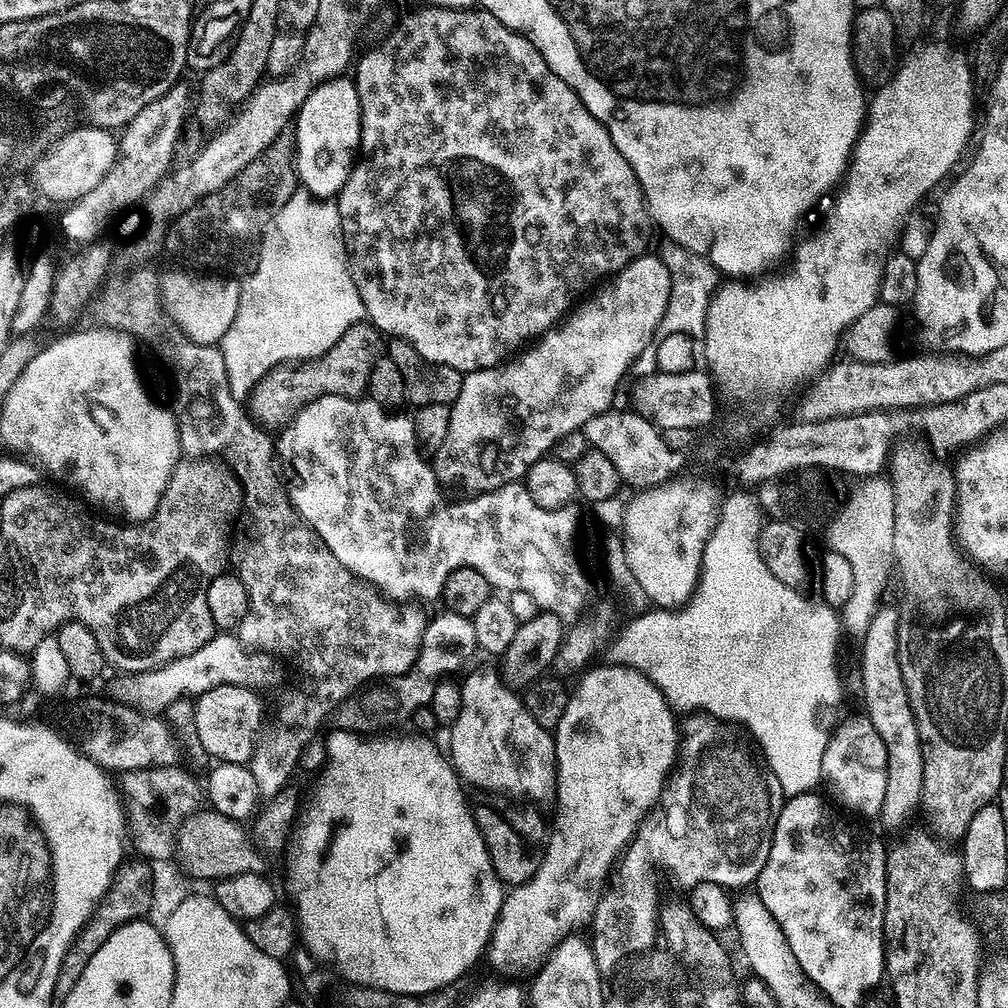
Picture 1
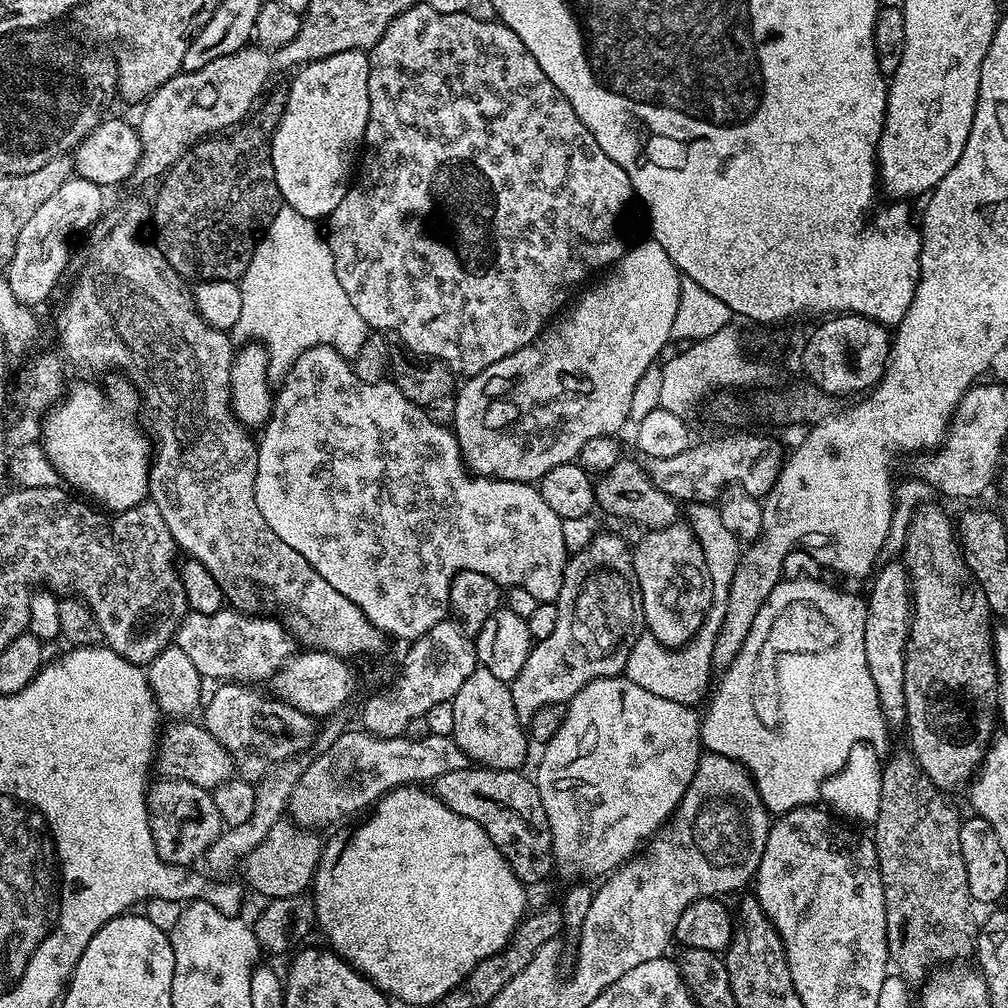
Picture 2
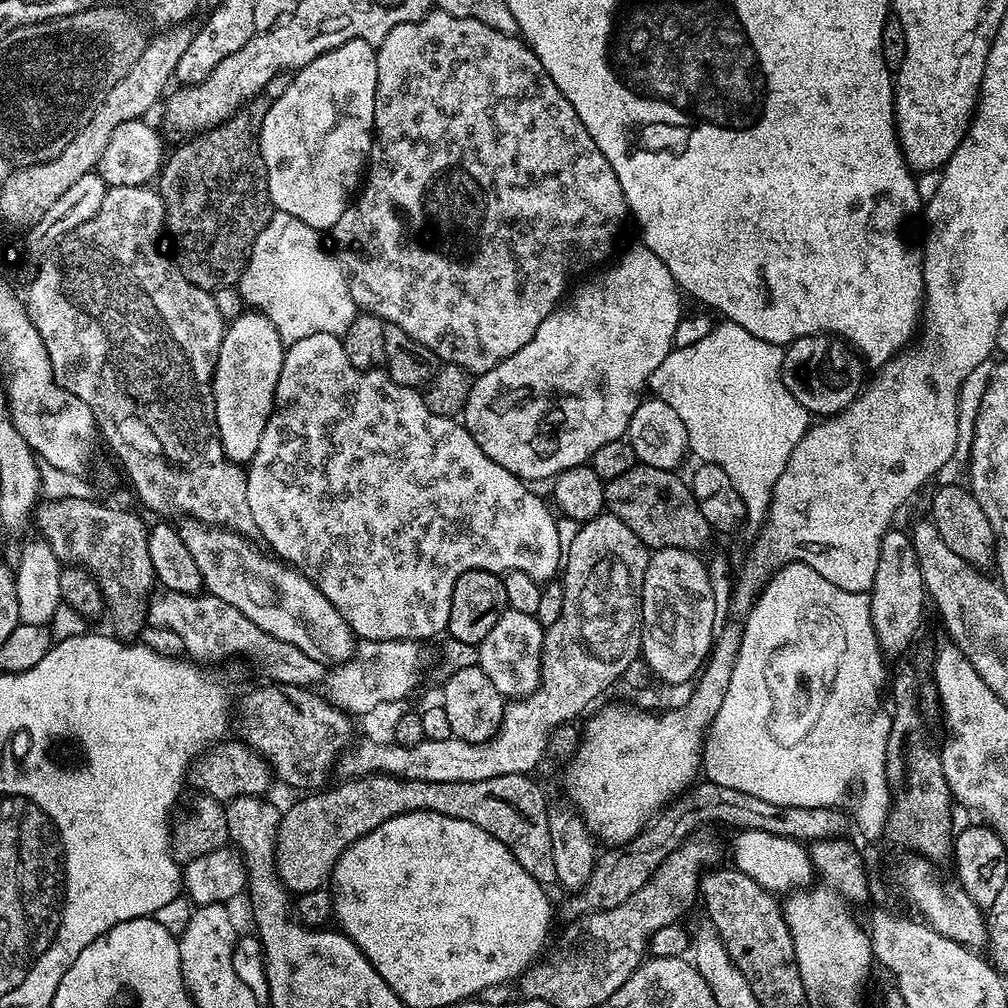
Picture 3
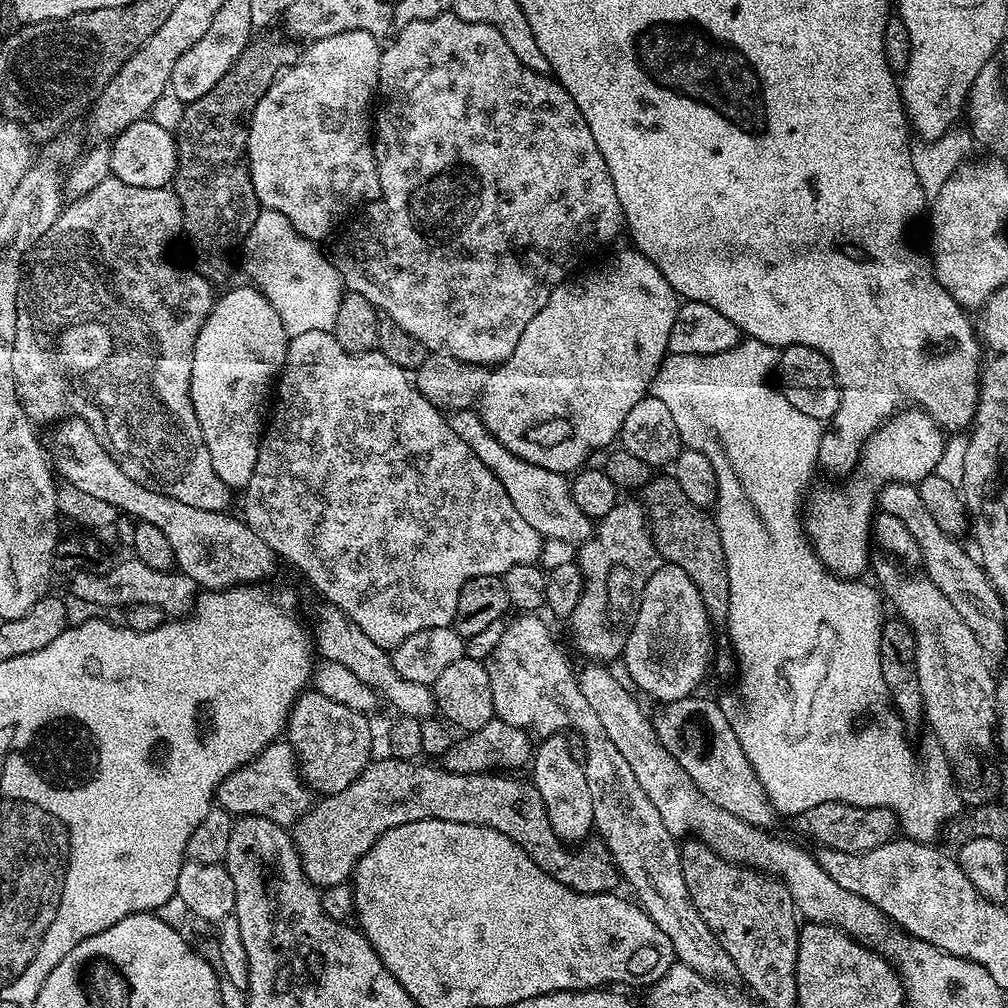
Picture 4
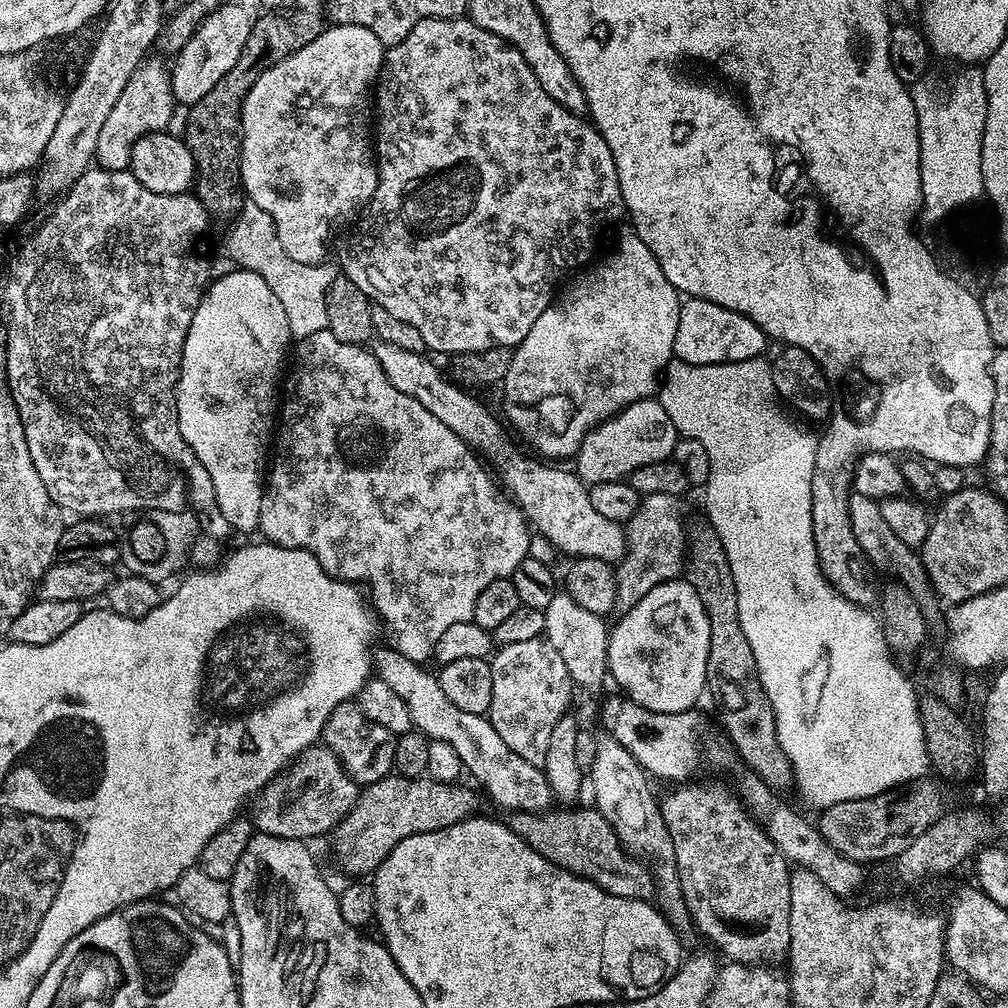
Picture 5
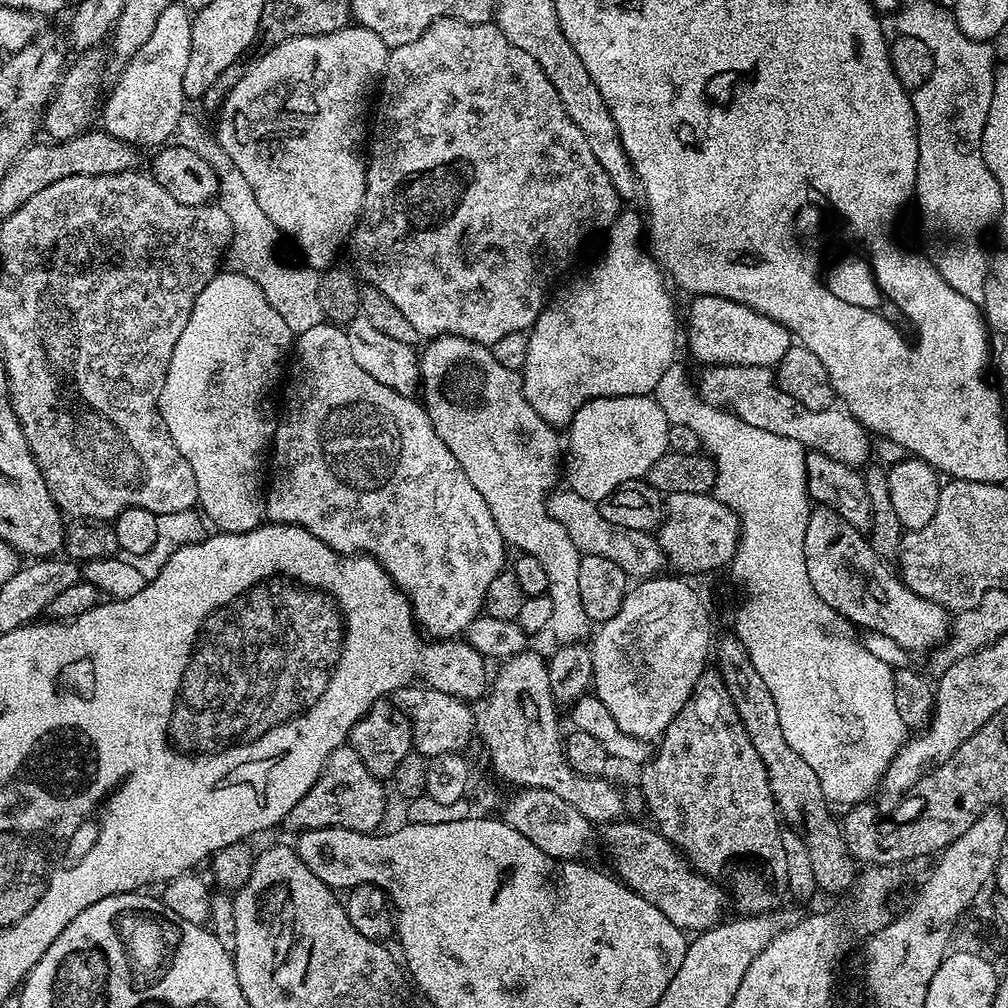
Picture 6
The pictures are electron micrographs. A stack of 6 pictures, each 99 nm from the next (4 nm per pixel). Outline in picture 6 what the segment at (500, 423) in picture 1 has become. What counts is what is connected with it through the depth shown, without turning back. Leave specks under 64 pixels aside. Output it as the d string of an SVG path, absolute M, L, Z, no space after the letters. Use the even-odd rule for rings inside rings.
M621 210L606 229L608 241L600 261L569 288L553 295L527 333L528 349L522 369L524 396L548 424L568 426L588 400L604 396L649 396L676 356L676 308L664 285L665 273L652 259L642 239L642 220Z

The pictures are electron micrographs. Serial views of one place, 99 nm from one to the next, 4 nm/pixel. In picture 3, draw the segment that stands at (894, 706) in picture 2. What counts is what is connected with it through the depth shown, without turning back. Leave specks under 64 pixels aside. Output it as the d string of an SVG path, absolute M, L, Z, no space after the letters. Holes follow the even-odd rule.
M889 530L882 538L882 550L878 554L878 570L870 593L874 634L885 657L900 656L912 644L920 619L924 616L926 591L922 578L922 566L907 531Z

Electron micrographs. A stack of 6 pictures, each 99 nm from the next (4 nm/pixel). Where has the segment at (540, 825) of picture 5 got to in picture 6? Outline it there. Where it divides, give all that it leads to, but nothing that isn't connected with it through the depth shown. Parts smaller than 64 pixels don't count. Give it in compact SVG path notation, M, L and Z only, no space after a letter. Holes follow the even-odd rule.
M628 818L613 820L607 825L608 856L612 859L611 871L616 879L662 910L662 914L666 914L666 918L670 918L670 922L674 922L674 926L685 933L699 934L708 928L715 928L726 916L725 889L723 892L713 877L696 871L684 859L684 853L676 849L655 827L647 827L631 824Z

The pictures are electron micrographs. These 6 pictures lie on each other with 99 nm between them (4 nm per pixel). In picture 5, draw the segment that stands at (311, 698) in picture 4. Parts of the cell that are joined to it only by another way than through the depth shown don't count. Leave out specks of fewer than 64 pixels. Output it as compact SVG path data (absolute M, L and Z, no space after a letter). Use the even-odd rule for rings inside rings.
M355 703L340 704L324 724L323 747L329 748L344 763L344 769L352 775L358 786L367 786L386 778L393 771L397 737L378 722L366 718Z

